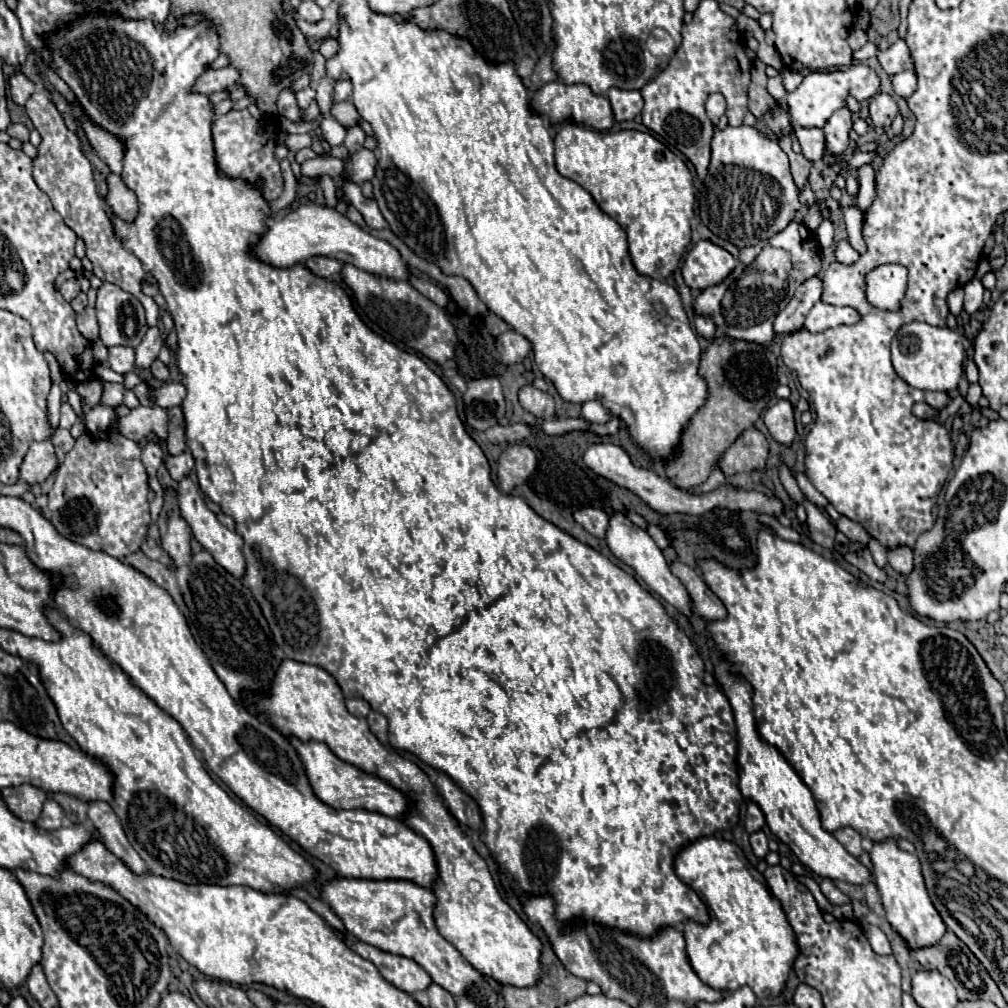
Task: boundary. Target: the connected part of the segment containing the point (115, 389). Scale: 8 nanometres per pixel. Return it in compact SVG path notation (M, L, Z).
M102 382L102 398L100 398L100 404L104 404L104 406L112 406L112 408L118 408L118 406L122 406L124 392L126 392L124 384Z

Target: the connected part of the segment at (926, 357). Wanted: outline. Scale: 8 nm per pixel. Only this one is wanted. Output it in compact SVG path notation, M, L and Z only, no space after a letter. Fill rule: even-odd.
M924 322L904 324L892 342L892 364L902 380L920 390L954 392L964 372L963 336L954 329L936 328Z

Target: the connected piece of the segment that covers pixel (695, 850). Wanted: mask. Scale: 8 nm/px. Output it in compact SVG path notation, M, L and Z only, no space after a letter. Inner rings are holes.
M700 838L676 856L676 874L708 906L710 924L684 924L686 952L692 968L704 984L720 992L734 992L742 986L752 988L758 1000L782 994L800 946L788 918L758 874L744 858L742 850L718 838Z

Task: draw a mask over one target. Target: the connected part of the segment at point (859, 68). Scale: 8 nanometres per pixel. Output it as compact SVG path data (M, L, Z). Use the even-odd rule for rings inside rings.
M852 64L842 70L834 72L808 72L802 80L802 84L786 96L786 104L790 108L790 118L794 124L800 126L818 126L822 128L826 120L840 108L846 106L846 98L854 97L856 100L868 100L878 92L878 78L872 68L864 64Z

